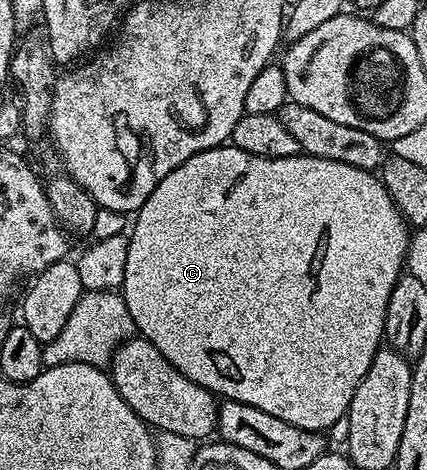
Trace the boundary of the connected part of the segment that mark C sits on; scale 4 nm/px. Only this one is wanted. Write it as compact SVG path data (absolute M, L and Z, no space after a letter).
M230 145L214 147L208 151L197 153L193 157L189 157L189 161L177 165L177 169L173 169L173 173L164 177L153 189L153 193L149 193L147 200L140 205L138 211L134 212L133 219L135 219L135 224L132 225L131 231L129 230L129 257L125 261L125 281L121 288L121 294L125 305L129 305L129 317L133 317L136 332L153 345L157 345L157 349L161 349L161 357L165 357L165 361L172 363L181 373L185 373L185 377L189 377L189 381L201 385L212 395L223 399L232 399L245 405L253 405L253 409L261 409L272 417L281 417L281 421L289 421L289 425L297 425L297 429L327 433L327 430L338 419L340 422L346 416L349 405L353 401L353 393L357 393L357 385L361 385L365 373L369 373L369 365L373 365L373 357L380 351L381 344L384 342L387 306L400 275L404 274L407 261L409 225L403 220L403 215L397 209L393 197L385 189L382 178L374 170L366 171L342 161L327 160L302 153L293 157L253 157L253 153L245 153L245 149L237 149Z

